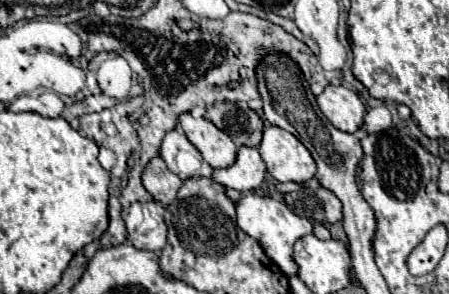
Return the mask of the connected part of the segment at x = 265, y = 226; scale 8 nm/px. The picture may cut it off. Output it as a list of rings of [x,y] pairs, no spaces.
[[[245,193],[241,199],[235,203],[237,207],[237,225],[251,237],[255,237],[265,253],[275,261],[285,275],[295,273],[295,263],[293,263],[293,245],[297,239],[313,231],[313,225],[305,219],[295,215],[283,201],[277,201],[269,195],[259,195],[259,193]]]

